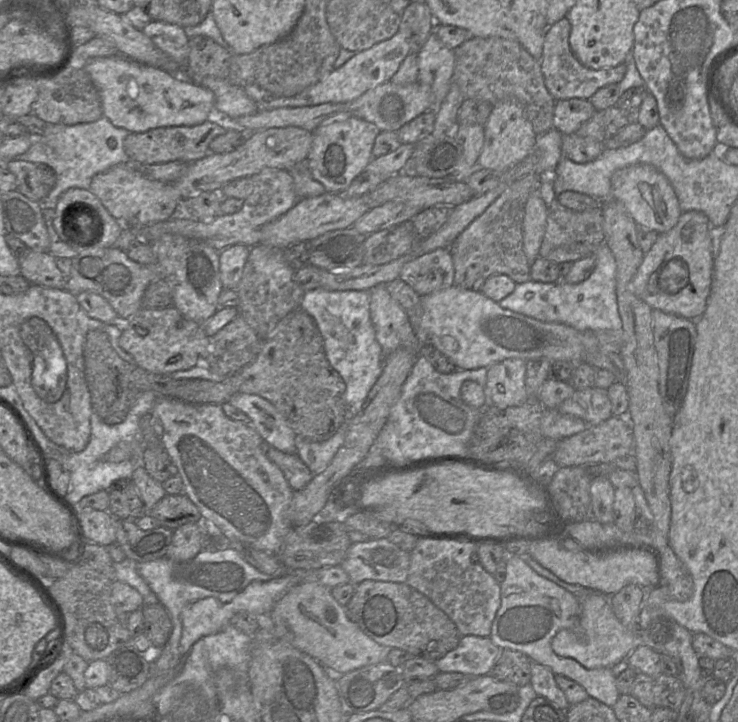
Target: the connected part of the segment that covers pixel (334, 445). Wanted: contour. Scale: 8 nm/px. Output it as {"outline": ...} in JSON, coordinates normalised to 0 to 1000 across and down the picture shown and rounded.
{"outline":[[[469,583],[446,608],[435,612],[402,609],[402,630],[424,658],[438,652],[466,612]]]}

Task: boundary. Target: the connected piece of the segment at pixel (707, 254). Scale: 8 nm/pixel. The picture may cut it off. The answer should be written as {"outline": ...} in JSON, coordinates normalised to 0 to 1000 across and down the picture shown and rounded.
{"outline":[[[943,291],[925,294],[919,309],[892,330],[874,352],[856,386],[858,404],[883,428],[942,446],[958,425],[966,385],[966,328],[959,301]]]}

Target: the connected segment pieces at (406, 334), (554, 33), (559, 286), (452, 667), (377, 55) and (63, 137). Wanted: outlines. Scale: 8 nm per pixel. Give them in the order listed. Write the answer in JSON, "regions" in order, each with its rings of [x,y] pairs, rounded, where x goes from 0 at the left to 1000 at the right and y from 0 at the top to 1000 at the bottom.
{"regions":[[[[509,395],[501,402],[489,403],[503,404],[501,439],[508,457],[509,470],[518,482],[520,494],[542,481],[560,482],[568,490],[570,475],[556,449],[551,432],[530,411],[520,395]]],[[[766,22],[743,40],[736,61],[736,73],[732,84],[734,101],[738,118],[752,139],[799,137],[810,123],[827,116],[837,116],[844,109],[850,98],[847,86],[833,93],[816,96],[801,96],[791,91],[779,79],[772,66],[772,44],[774,33]]],[[[821,335],[813,338],[804,352],[808,357],[806,371],[791,389],[771,393],[763,388],[737,392],[720,386],[710,392],[701,392],[696,403],[673,420],[683,428],[736,446],[763,447],[785,458],[841,457],[843,442],[835,409],[836,366],[833,356]]],[[[625,881],[621,895],[589,914],[595,931],[622,931],[638,938],[664,934],[680,899],[663,882]]],[[[541,42],[530,53],[516,57],[496,69],[482,72],[463,91],[454,94],[440,108],[398,133],[373,133],[348,118],[335,118],[329,122],[335,132],[346,140],[351,152],[374,151],[371,148],[411,148],[438,143],[472,141],[485,136],[500,123],[528,112],[554,73],[554,58],[546,44]]],[[[140,159],[136,165],[133,165],[129,169],[123,169],[123,170],[107,170],[107,172],[100,172],[100,173],[75,172],[75,173],[68,175],[56,190],[47,190],[42,204],[34,212],[23,215],[19,219],[19,222],[22,222],[22,223],[38,223],[38,224],[45,224],[45,226],[57,226],[57,227],[66,230],[69,234],[72,234],[75,237],[76,253],[75,253],[73,259],[68,263],[64,273],[60,274],[58,280],[53,280],[56,283],[56,287],[57,287],[57,296],[58,296],[58,287],[68,287],[68,288],[75,289],[76,283],[77,283],[81,271],[92,262],[95,262],[95,260],[121,262],[125,247],[130,241],[141,238],[141,237],[146,235],[148,233],[154,231],[157,229],[173,227],[176,220],[175,220],[173,215],[171,213],[171,211],[168,209],[167,198],[168,198],[169,191],[176,184],[178,183],[175,180],[171,180],[168,177],[156,176],[149,169],[149,166],[144,161]]]]}

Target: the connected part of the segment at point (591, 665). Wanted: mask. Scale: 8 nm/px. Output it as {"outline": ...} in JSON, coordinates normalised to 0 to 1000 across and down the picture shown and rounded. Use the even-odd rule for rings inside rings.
{"outline":[[[799,821],[787,832],[783,863],[775,870],[759,873],[748,885],[749,902],[760,910],[776,911],[795,927],[829,925],[850,910],[869,892],[866,878],[851,873],[835,855],[828,839],[828,825]]]}

